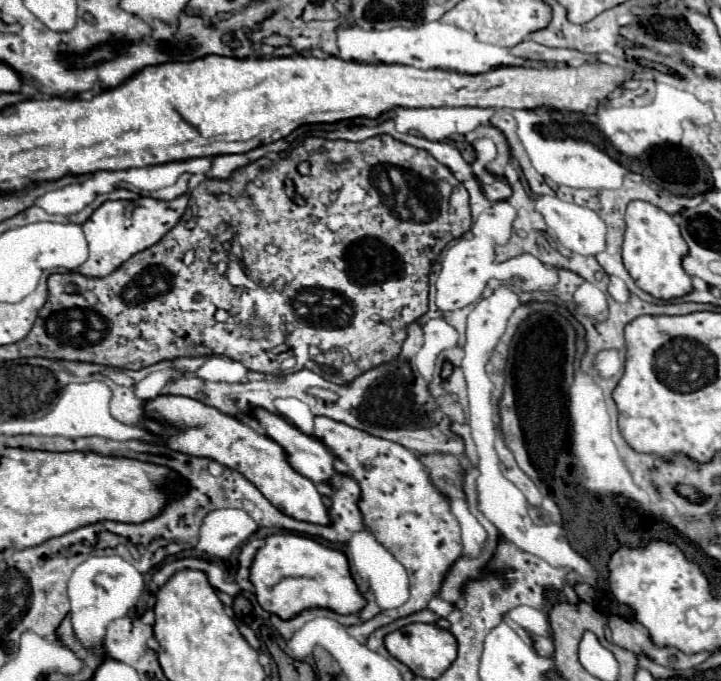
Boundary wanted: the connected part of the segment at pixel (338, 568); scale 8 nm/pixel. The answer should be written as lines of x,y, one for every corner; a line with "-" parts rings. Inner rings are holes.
275,533
265,539
251,565
251,583
255,585
257,601
269,613
281,619
291,619
303,609
327,607
335,613
357,613
367,603
361,595
351,571
349,561
341,549
327,547
313,537
299,533

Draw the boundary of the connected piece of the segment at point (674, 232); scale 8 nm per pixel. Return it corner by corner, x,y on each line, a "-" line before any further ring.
631,201
627,205
627,231
623,241
623,263
629,275
635,279
637,287
651,293
657,299
683,297
693,289
689,275
681,267
681,259
687,253
687,243
673,217
663,209
647,201

